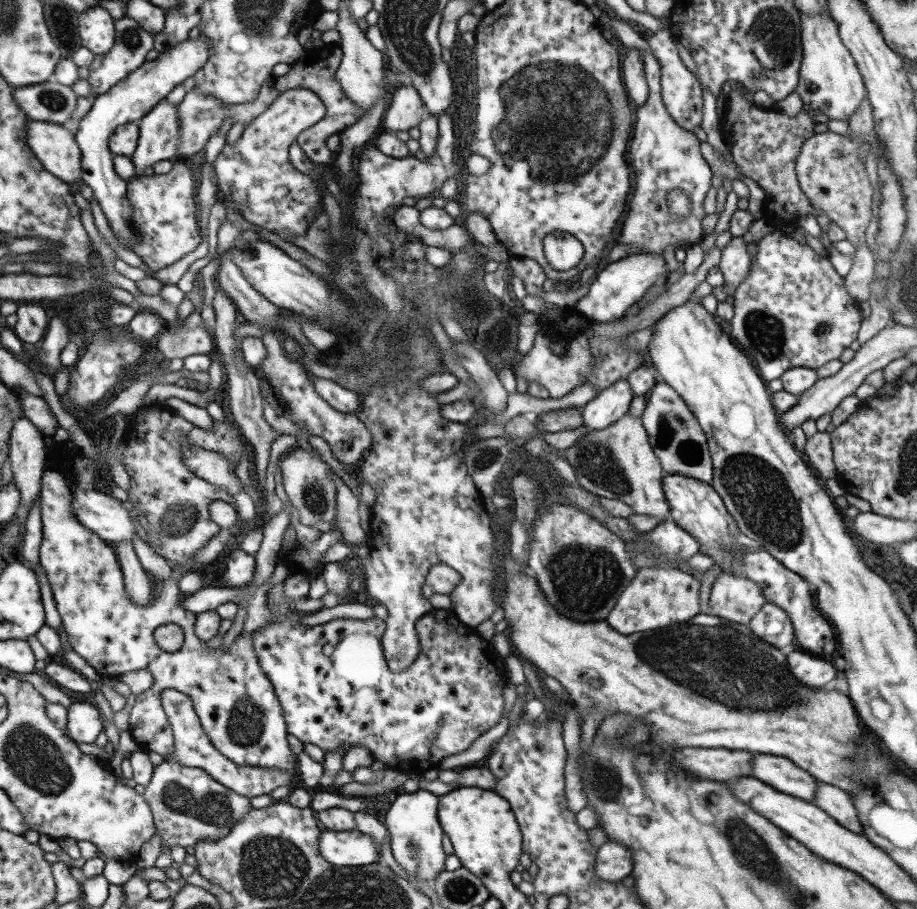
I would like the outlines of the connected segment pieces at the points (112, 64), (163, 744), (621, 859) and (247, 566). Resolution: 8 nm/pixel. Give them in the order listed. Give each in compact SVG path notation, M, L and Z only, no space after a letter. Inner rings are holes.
M121 17L114 21L115 38L113 46L104 55L94 55L88 66L88 84L91 93L87 98L94 99L99 94L104 94L112 88L116 82L124 80L130 72L139 68L145 62L145 54L152 49L152 35L143 30L132 18Z
M47 466L40 478L39 508L42 536L38 564L47 578L71 650L101 677L119 677L124 672L143 668L153 677L151 686L133 698L133 712L128 717L131 740L138 748L148 754L156 752L163 760L171 757L172 730L160 700L161 691L171 689L187 696L209 742L226 759L239 766L277 768L295 774L296 756L285 739L286 724L271 682L261 672L253 652L253 636L239 634L228 650L206 648L193 635L196 615L182 608L183 596L177 587L179 578L200 571L221 554L227 540L240 532L239 523L220 528L204 550L195 550L192 564L178 566L169 562L171 577L163 580L159 598L145 607L137 607L125 593L122 571L111 544L75 519L70 489L63 474ZM170 623L183 632L183 643L175 652L158 648L152 636L157 626Z
M606 841L599 846L595 854L593 870L599 879L609 882L621 881L633 870L633 859L625 846L615 841Z
M241 550L231 552L225 562L225 572L217 579L217 585L239 588L249 584L254 574L255 559Z

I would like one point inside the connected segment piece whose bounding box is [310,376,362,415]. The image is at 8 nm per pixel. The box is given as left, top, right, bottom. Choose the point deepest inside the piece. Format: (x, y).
(348, 402)

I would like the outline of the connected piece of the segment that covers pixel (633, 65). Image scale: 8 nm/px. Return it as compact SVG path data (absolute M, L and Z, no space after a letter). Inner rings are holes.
M630 49L625 52L621 60L621 79L626 95L633 100L635 105L643 105L648 94L648 87L644 78L643 61L641 61L639 49Z

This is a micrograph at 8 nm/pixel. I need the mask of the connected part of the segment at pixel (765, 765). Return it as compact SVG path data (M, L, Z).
M753 756L751 758L753 778L783 794L811 802L815 795L817 780L784 756Z

